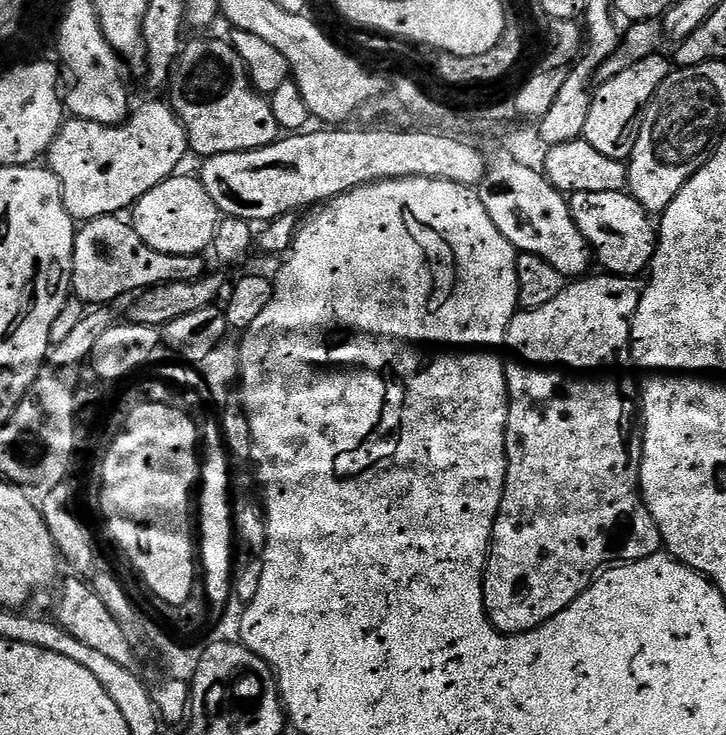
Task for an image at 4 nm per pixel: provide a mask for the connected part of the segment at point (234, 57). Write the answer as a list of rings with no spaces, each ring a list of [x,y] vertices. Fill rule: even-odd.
[[[192,40],[183,45],[182,51],[170,73],[171,103],[176,117],[184,124],[188,132],[188,146],[200,158],[226,154],[227,152],[245,152],[262,146],[270,146],[281,135],[280,124],[274,118],[271,103],[252,86],[248,68],[240,55],[224,40]]]

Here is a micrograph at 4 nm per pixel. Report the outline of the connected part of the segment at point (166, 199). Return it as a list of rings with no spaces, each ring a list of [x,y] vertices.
[[[173,174],[137,200],[130,212],[132,229],[154,250],[171,256],[200,256],[212,246],[222,213],[195,175]]]

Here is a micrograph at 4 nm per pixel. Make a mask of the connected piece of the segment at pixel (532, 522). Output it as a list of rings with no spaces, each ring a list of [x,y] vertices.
[[[588,274],[583,278],[565,283],[562,294],[546,302],[546,306],[517,311],[504,338],[504,348],[507,349],[506,375],[508,378],[508,421],[504,427],[508,473],[500,509],[492,527],[488,566],[484,570],[484,608],[488,612],[488,620],[491,624],[505,634],[529,632],[535,628],[541,628],[550,618],[554,618],[559,612],[571,606],[592,585],[593,580],[605,566],[613,562],[650,558],[662,548],[658,526],[650,510],[641,506],[640,499],[640,463],[644,453],[644,433],[638,399],[638,380],[632,377],[634,365],[631,319],[638,310],[642,288],[639,283],[636,285],[637,281],[631,276],[592,275]]]

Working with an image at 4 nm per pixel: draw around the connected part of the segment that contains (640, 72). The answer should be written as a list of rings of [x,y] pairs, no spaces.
[[[653,54],[642,58],[642,62],[635,66],[630,66],[630,70],[622,70],[622,74],[603,81],[592,93],[590,115],[586,118],[582,139],[594,146],[598,154],[606,154],[606,158],[627,161],[638,142],[644,110],[654,98],[660,83],[668,77],[669,71],[670,65],[660,54]]]

